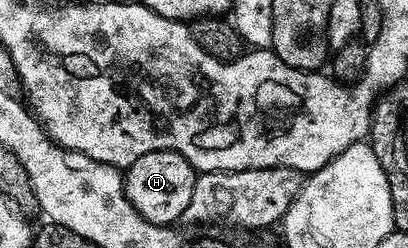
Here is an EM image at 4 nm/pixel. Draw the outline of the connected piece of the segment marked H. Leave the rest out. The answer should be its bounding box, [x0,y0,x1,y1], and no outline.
[124,152,197,226]

